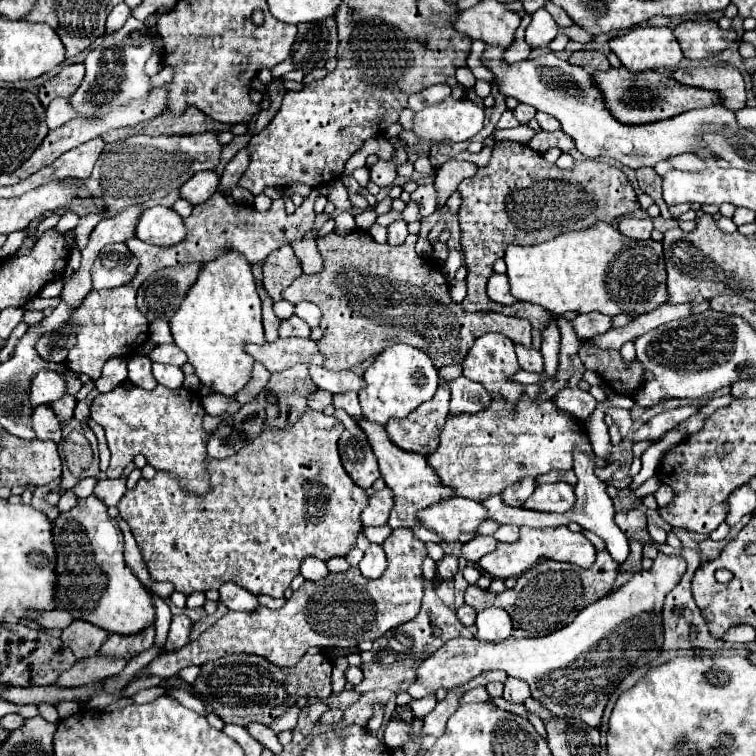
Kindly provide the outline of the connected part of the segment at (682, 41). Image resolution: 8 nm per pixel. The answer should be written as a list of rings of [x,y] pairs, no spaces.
[[[683,22],[673,28],[675,38],[685,54],[691,60],[703,60],[717,56],[727,50],[733,42],[739,40],[737,32],[719,28],[717,22]]]

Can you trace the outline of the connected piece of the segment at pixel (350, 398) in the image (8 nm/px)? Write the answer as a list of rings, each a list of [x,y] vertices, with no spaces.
[[[343,392],[343,394],[335,394],[333,396],[333,406],[335,408],[343,408],[349,416],[353,416],[355,420],[363,420],[361,408],[359,408],[359,400],[357,400],[357,392]]]

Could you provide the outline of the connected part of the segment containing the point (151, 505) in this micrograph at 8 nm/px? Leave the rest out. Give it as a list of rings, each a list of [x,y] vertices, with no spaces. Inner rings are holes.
[[[309,408],[303,414],[303,418],[297,424],[293,424],[291,428],[265,430],[253,442],[249,442],[241,452],[237,452],[235,456],[223,458],[223,460],[211,458],[207,462],[207,472],[211,474],[211,490],[205,496],[187,494],[183,488],[179,488],[179,480],[173,474],[167,474],[167,472],[157,472],[153,480],[143,480],[141,478],[133,490],[125,492],[125,496],[119,500],[117,508],[119,508],[119,516],[131,526],[131,532],[133,532],[133,536],[135,536],[139,548],[141,548],[141,554],[143,554],[143,560],[145,560],[145,564],[149,568],[151,578],[157,580],[157,582],[173,582],[175,590],[183,592],[185,596],[189,596],[193,592],[207,592],[211,588],[219,590],[221,584],[235,582],[237,586],[245,588],[247,592],[251,592],[255,596],[267,594],[271,598],[283,598],[283,592],[291,586],[291,580],[299,574],[299,566],[301,566],[303,558],[315,556],[315,558],[327,562],[329,558],[335,558],[335,556],[347,556],[355,548],[355,540],[357,540],[359,532],[363,530],[359,514],[367,506],[369,496],[367,496],[367,492],[363,488],[355,486],[355,482],[347,476],[347,472],[345,472],[343,464],[341,464],[339,450],[337,450],[337,440],[339,440],[341,434],[343,434],[341,420],[337,420],[335,416],[325,416],[323,412],[315,412],[315,410]]]

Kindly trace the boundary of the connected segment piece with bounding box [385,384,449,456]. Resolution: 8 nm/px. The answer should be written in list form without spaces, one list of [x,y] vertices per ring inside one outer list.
[[[439,386],[435,396],[427,402],[427,404],[421,404],[421,408],[417,408],[415,412],[411,412],[411,416],[407,416],[405,420],[391,420],[385,430],[389,434],[389,438],[401,448],[401,450],[407,450],[407,452],[417,452],[417,454],[423,454],[423,456],[429,456],[431,452],[435,452],[435,448],[439,446],[439,432],[447,420],[447,414],[449,414],[449,388],[447,386]]]

